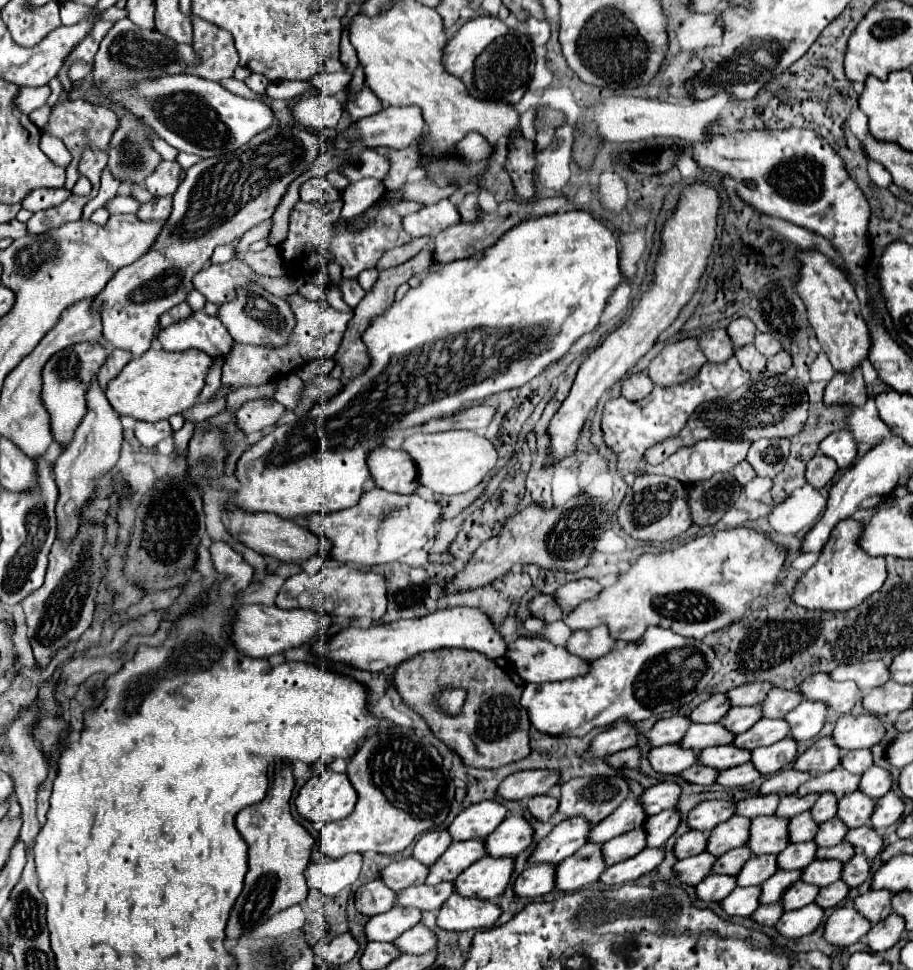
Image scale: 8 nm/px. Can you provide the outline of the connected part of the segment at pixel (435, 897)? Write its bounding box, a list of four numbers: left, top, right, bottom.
[397,882,453,910]

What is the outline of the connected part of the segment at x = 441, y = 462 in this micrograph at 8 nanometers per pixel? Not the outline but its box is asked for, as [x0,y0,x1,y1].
[403,430,497,494]

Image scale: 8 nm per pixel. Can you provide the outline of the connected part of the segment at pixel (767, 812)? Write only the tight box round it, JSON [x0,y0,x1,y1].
[735,794,779,818]

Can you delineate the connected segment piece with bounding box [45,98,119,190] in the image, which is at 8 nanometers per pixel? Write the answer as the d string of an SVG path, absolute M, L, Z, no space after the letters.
M61 100L57 102L53 108L51 108L51 116L49 116L49 122L45 124L45 132L55 136L55 138L61 138L63 144L69 148L69 152L73 154L73 162L71 166L67 166L67 182L65 182L65 188L71 190L75 186L75 182L79 180L79 160L81 160L81 152L85 148L101 148L105 150L113 132L117 130L117 114L109 108L109 106L97 106L97 104L91 104L87 100Z

